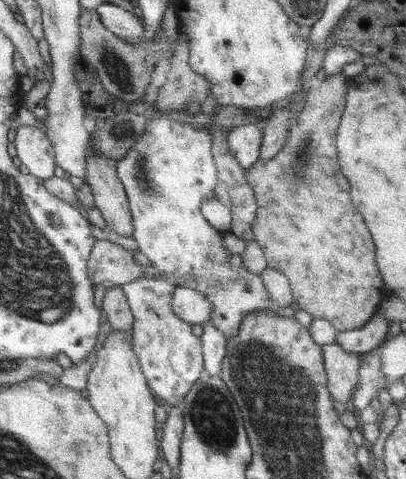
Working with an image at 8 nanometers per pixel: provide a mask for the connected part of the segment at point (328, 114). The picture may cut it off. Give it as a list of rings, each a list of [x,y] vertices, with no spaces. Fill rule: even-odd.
[[[341,71],[331,74],[330,76],[325,76],[322,82],[315,82],[313,87],[308,89],[306,96],[304,96],[304,107],[294,116],[293,125],[287,132],[285,144],[280,148],[280,151],[270,161],[264,162],[264,164],[260,164],[260,162],[257,161],[250,170],[246,171],[247,182],[254,190],[254,204],[256,204],[253,241],[263,252],[266,267],[277,270],[280,274],[284,275],[284,278],[286,278],[288,282],[293,302],[296,302],[300,309],[310,314],[313,318],[326,319],[336,331],[360,328],[367,320],[372,318],[372,315],[379,306],[379,302],[386,295],[382,278],[374,262],[375,250],[374,246],[372,246],[370,233],[366,230],[366,226],[364,226],[360,214],[354,210],[354,206],[352,206],[350,200],[348,200],[348,198],[350,198],[350,196],[348,196],[349,185],[346,178],[340,173],[340,166],[338,165],[335,134],[340,115],[345,105],[347,82],[347,77]]]

